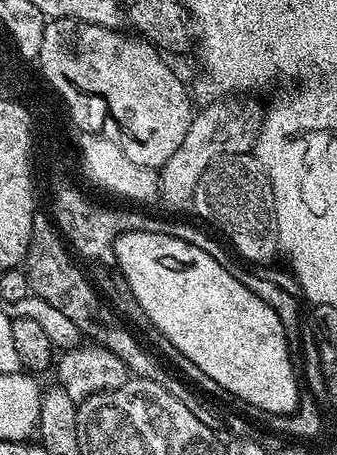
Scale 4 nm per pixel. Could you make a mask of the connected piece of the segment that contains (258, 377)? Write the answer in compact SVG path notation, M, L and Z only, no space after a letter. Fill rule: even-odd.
M132 231L122 234L114 242L113 261L118 262L122 282L140 304L147 323L164 337L196 368L200 368L202 378L211 378L222 390L227 390L234 398L263 410L266 414L280 416L300 406L298 400L298 378L294 375L294 362L290 359L290 342L280 316L272 312L268 302L260 300L244 284L240 284L237 274L228 272L208 252L200 252L196 244L184 244L173 236L149 234L146 231Z

